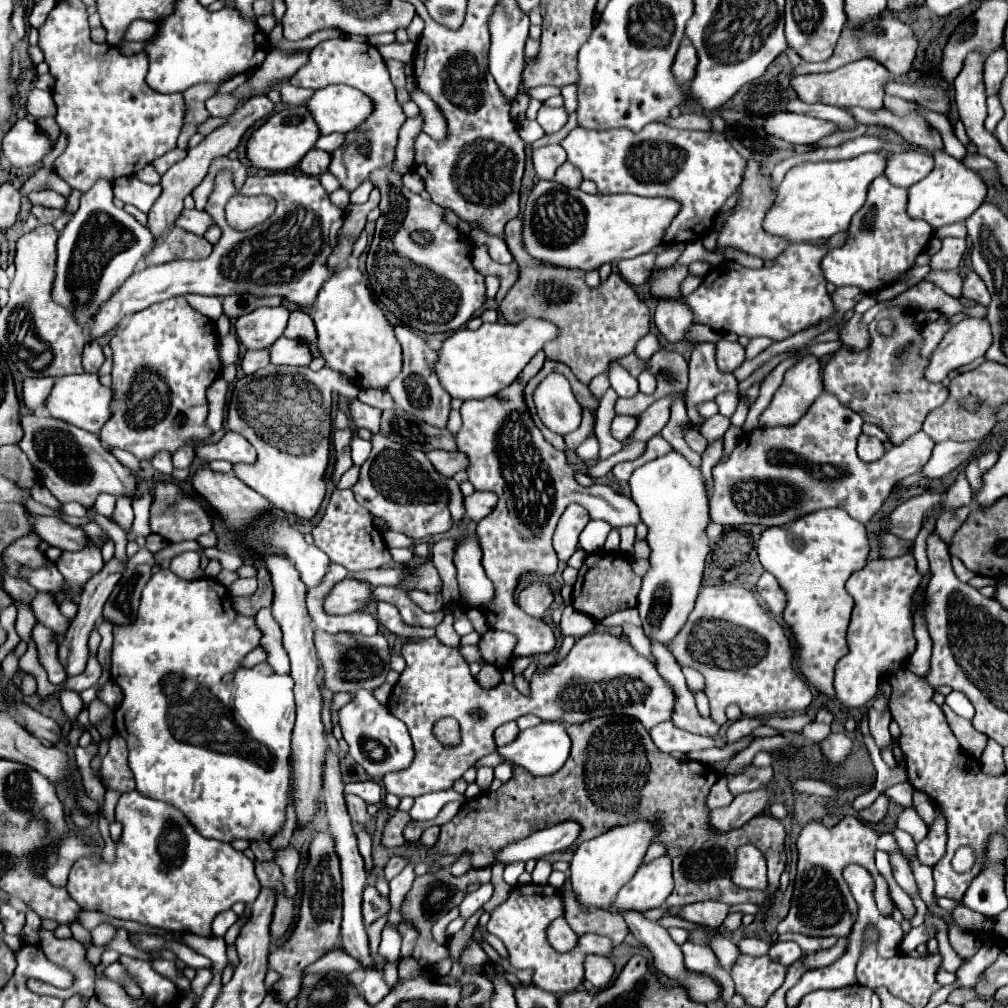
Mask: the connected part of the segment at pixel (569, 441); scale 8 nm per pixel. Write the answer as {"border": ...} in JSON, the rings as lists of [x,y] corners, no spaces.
{"border":[[[583,408],[583,422],[581,422],[581,426],[575,432],[571,432],[571,434],[567,434],[564,437],[566,449],[575,451],[585,439],[589,438],[593,434],[593,430],[595,430],[595,422],[597,420],[595,420],[593,408]]]}

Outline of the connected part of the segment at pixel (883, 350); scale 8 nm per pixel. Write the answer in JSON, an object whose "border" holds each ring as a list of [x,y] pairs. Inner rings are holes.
{"border":[[[901,308],[881,310],[869,324],[873,338],[871,346],[865,352],[851,352],[847,346],[843,346],[831,356],[823,370],[823,392],[837,396],[841,404],[861,414],[865,422],[879,426],[889,436],[891,444],[899,444],[911,434],[919,432],[929,410],[947,400],[947,388],[943,384],[923,380],[927,360],[919,356],[923,338],[919,336],[919,324],[913,316],[915,312]],[[881,320],[893,320],[893,334],[883,336],[877,330]]]}

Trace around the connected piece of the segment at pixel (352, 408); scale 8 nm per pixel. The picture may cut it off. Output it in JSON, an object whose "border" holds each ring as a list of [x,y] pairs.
{"border":[[[357,398],[349,400],[349,418],[351,418],[353,426],[357,426],[357,428],[367,428],[371,432],[379,432],[381,410],[361,404]]]}

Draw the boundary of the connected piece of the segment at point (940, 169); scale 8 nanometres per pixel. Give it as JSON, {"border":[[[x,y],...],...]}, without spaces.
{"border":[[[935,152],[933,172],[929,172],[929,176],[913,184],[907,192],[909,192],[909,200],[907,200],[909,216],[917,220],[925,220],[933,228],[939,228],[939,226],[963,222],[965,218],[969,218],[985,200],[987,188],[973,170],[965,168],[961,160],[955,160],[945,152]]]}

